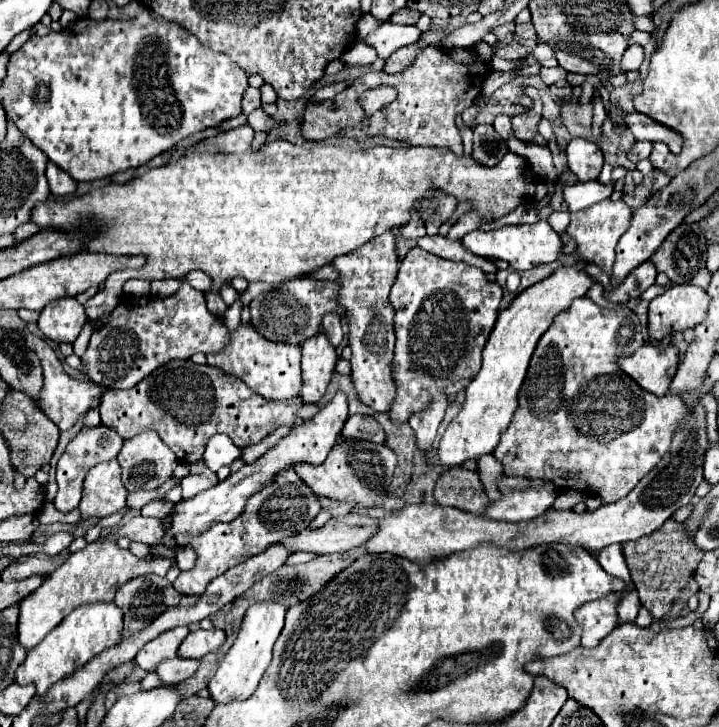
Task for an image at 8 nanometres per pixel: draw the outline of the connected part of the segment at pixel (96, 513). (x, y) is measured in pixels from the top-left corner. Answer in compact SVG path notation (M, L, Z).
M113 459L109 463L99 463L95 465L87 477L85 477L85 485L83 485L83 497L79 503L79 511L81 511L81 522L77 525L82 525L89 517L107 517L115 511L121 511L125 507L125 497L127 497L127 489L121 483L121 467L119 463Z

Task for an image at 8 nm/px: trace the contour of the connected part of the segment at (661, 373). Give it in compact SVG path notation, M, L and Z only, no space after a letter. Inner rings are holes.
M645 343L631 357L619 359L619 367L645 391L663 397L679 365L679 349L675 345L653 347Z

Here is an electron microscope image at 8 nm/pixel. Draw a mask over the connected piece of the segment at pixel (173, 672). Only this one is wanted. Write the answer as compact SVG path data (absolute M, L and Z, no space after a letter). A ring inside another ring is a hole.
M175 657L175 659L161 661L157 667L157 675L161 677L163 685L179 685L179 683L187 681L199 669L199 665L201 665L201 661L197 661L197 659Z

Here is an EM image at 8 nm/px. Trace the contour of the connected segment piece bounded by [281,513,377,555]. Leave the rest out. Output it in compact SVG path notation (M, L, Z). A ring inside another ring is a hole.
M343 515L327 521L323 529L297 533L295 537L287 537L281 543L291 551L313 551L317 555L351 551L355 547L365 545L369 537L377 531L377 519L369 515Z

